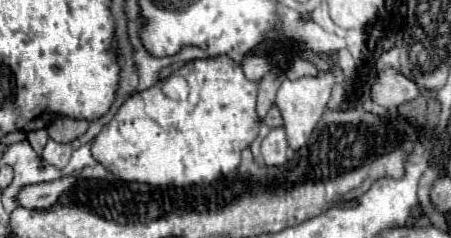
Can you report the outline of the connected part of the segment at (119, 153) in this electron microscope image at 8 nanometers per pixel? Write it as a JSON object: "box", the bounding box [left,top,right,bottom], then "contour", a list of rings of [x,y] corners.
{"box":[92,56,258,186],"contour":[[[228,56],[206,58],[188,62],[178,70],[188,82],[188,96],[184,100],[172,100],[162,92],[164,82],[156,82],[152,88],[130,96],[114,118],[98,132],[92,142],[92,156],[116,178],[128,182],[144,182],[150,186],[196,186],[212,184],[220,176],[230,174],[238,168],[240,152],[252,144],[258,136],[258,114],[256,114],[256,94],[258,84],[246,80],[242,68]]]}

